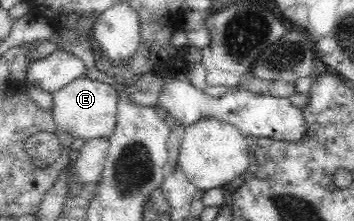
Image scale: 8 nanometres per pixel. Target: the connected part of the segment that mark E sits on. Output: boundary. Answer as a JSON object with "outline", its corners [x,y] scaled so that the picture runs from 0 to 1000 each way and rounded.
{"outline":[[[218,348],[147,425],[144,516],[158,575],[209,624],[311,620],[328,566],[333,412],[316,385],[277,357]]]}

